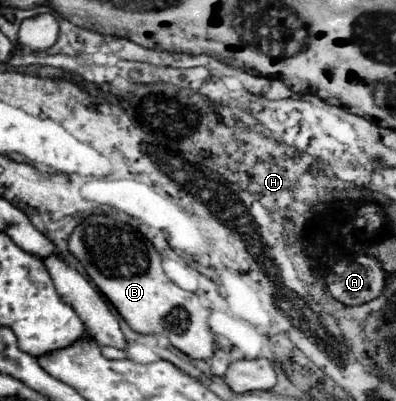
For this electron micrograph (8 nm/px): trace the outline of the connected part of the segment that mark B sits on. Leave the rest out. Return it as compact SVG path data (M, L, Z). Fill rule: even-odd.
M91 214L81 220L67 240L69 252L83 264L95 286L139 334L165 334L169 342L191 358L213 356L213 334L207 326L209 308L203 300L175 286L161 268L161 256L151 242L117 216Z

